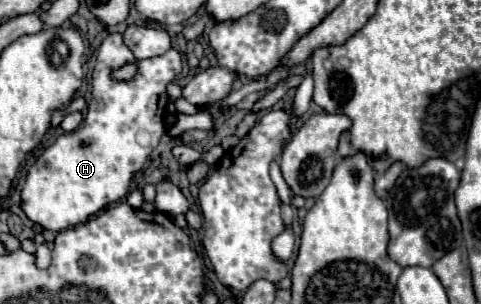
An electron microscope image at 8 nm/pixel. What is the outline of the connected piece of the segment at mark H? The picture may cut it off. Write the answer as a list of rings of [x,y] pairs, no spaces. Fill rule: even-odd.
[[[109,33],[99,51],[97,51],[97,65],[93,69],[91,77],[91,101],[87,103],[87,113],[83,117],[83,123],[61,137],[53,145],[49,145],[37,161],[29,167],[25,185],[21,189],[21,209],[25,215],[35,221],[37,225],[49,229],[49,231],[63,231],[69,229],[77,223],[87,221],[91,215],[101,211],[103,207],[121,201],[129,193],[129,183],[135,171],[143,167],[151,151],[157,147],[159,139],[165,135],[165,115],[167,115],[167,85],[175,81],[175,77],[181,73],[183,63],[181,63],[181,53],[177,49],[169,49],[163,55],[141,59],[137,77],[131,81],[113,81],[109,77],[111,69],[117,69],[129,61],[135,61],[131,49],[123,43],[121,33]]]

